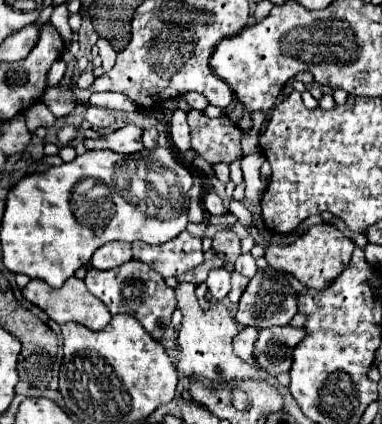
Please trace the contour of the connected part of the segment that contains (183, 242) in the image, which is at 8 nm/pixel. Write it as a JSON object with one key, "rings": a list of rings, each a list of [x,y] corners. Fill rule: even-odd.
{"rings":[[[183,231],[179,237],[163,245],[147,245],[143,241],[135,241],[133,259],[151,265],[163,277],[175,277],[203,263],[201,239],[193,237],[189,231]]]}

